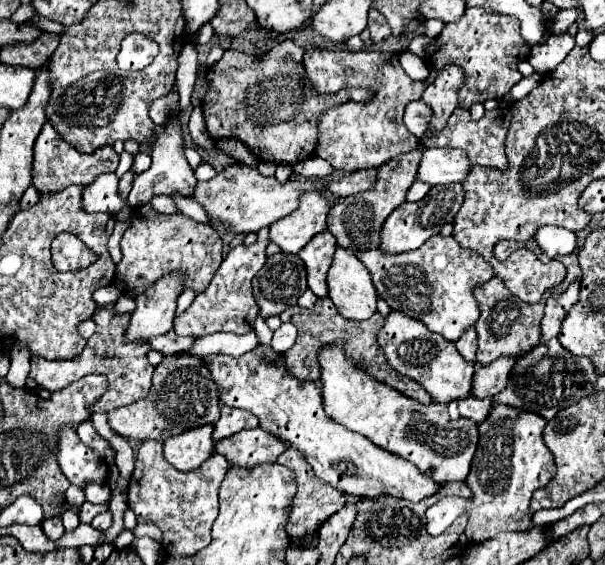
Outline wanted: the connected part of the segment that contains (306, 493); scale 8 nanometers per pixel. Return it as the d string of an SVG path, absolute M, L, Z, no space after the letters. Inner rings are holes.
M287 449L283 451L279 457L277 457L277 463L279 465L287 465L295 475L297 475L297 495L293 497L293 505L291 505L291 511L289 511L289 519L287 519L287 533L289 537L297 539L297 537L303 537L305 533L315 533L323 521L327 521L333 513L337 513L341 507L345 507L347 503L347 497L345 493L333 489L331 485L325 485L321 483L321 479L317 479L313 475L313 471L309 469L309 465L305 465L305 461L301 461L301 455L297 453L297 449Z

